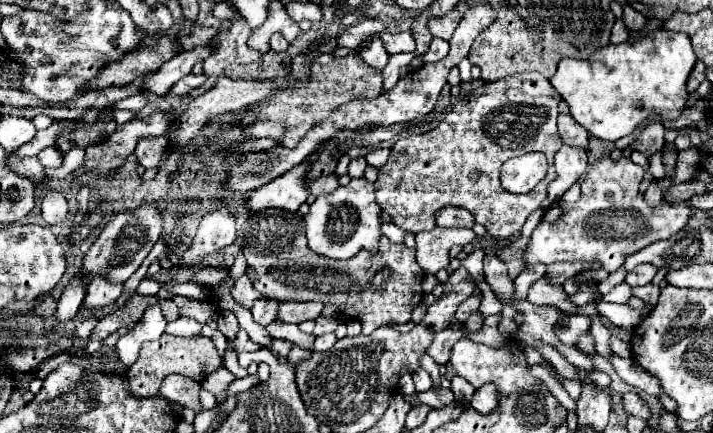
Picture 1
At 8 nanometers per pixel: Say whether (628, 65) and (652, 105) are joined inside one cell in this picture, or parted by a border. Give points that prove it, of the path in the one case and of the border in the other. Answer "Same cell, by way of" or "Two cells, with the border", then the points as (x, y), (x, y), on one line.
Same cell, by way of (637, 84)

